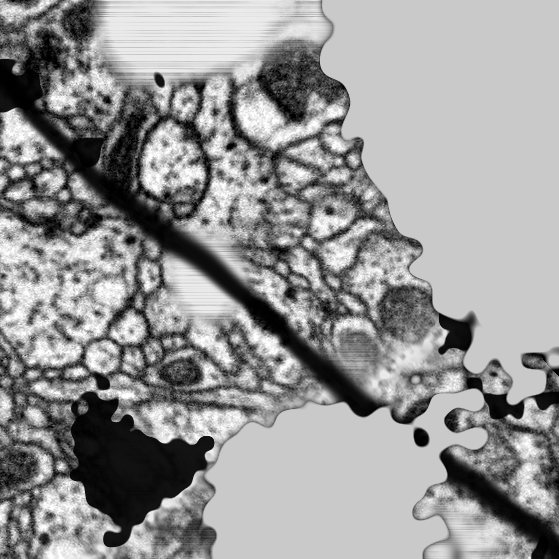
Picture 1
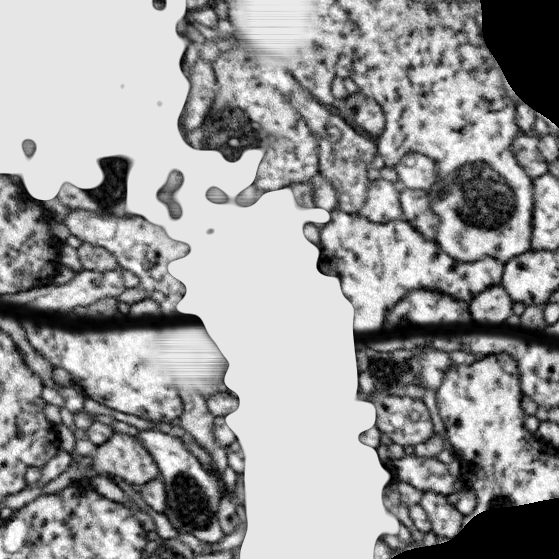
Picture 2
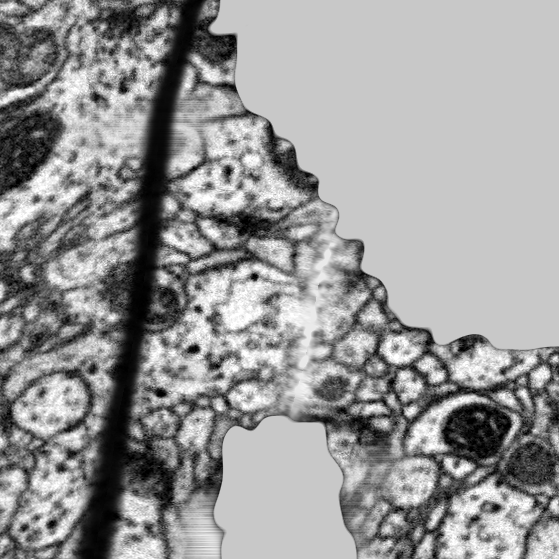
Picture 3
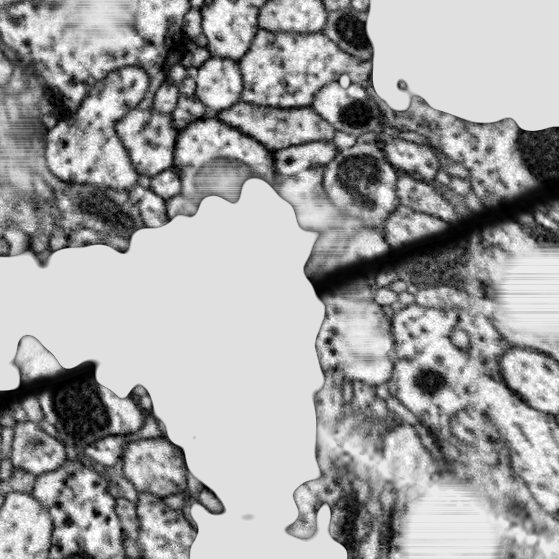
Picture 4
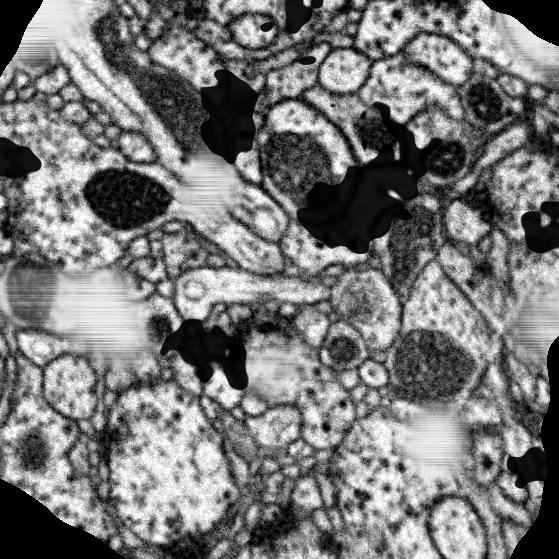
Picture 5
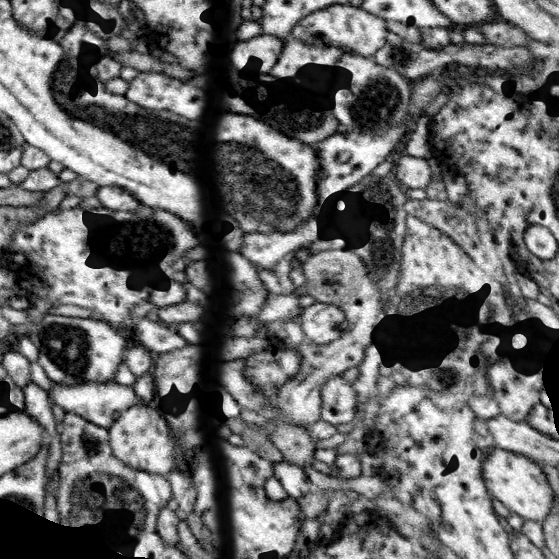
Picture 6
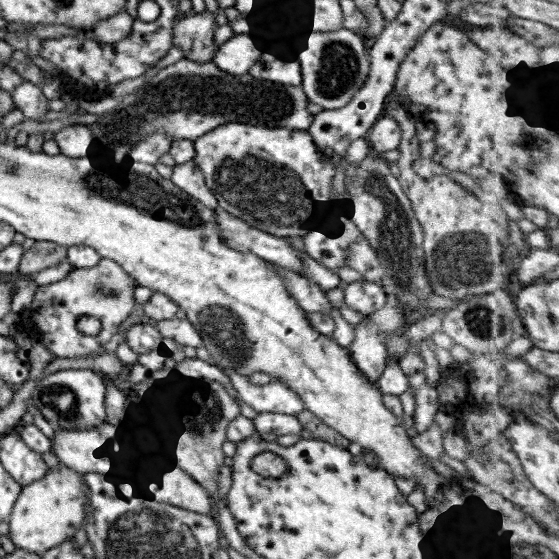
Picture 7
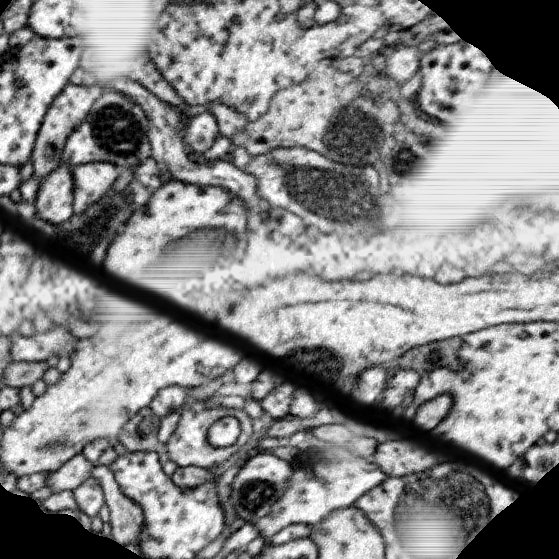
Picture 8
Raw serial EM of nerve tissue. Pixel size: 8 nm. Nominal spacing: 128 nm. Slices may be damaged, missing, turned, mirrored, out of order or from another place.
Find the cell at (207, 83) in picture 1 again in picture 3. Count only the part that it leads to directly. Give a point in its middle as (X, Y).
(240, 184)

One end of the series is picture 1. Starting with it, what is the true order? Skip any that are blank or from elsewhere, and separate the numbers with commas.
1, 2, 3, 4, 5, 6, 7, 8

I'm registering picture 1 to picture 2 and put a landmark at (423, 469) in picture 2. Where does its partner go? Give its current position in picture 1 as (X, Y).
(40, 194)

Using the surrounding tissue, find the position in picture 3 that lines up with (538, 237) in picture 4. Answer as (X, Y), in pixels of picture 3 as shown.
(26, 279)

